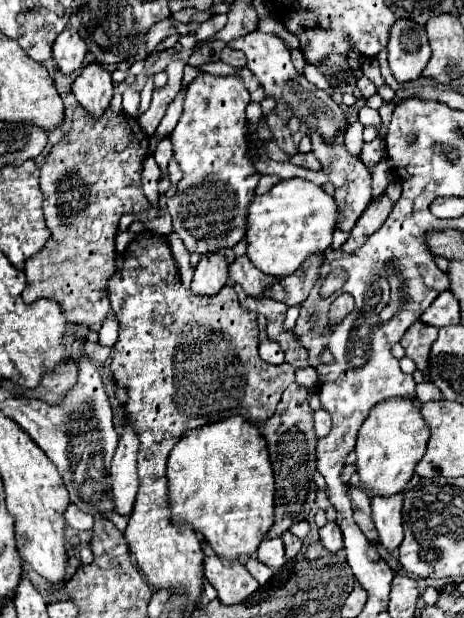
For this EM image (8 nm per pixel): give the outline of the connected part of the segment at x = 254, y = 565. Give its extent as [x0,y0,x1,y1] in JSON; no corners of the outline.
[247,558,273,584]

